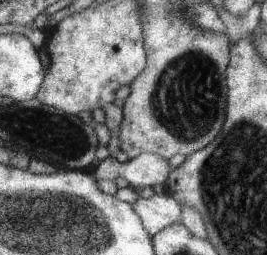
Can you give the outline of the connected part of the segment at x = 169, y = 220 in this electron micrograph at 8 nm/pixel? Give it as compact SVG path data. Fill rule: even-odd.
M153 195L141 198L132 203L133 209L139 213L145 229L154 236L165 227L181 221L182 210L179 202L170 195Z

